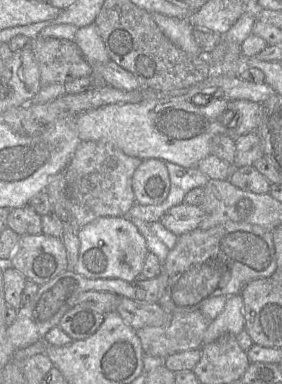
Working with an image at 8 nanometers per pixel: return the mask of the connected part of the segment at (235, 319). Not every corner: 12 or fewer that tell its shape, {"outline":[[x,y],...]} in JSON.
{"outline":[[229,296],[202,345],[245,328],[243,298]]}

